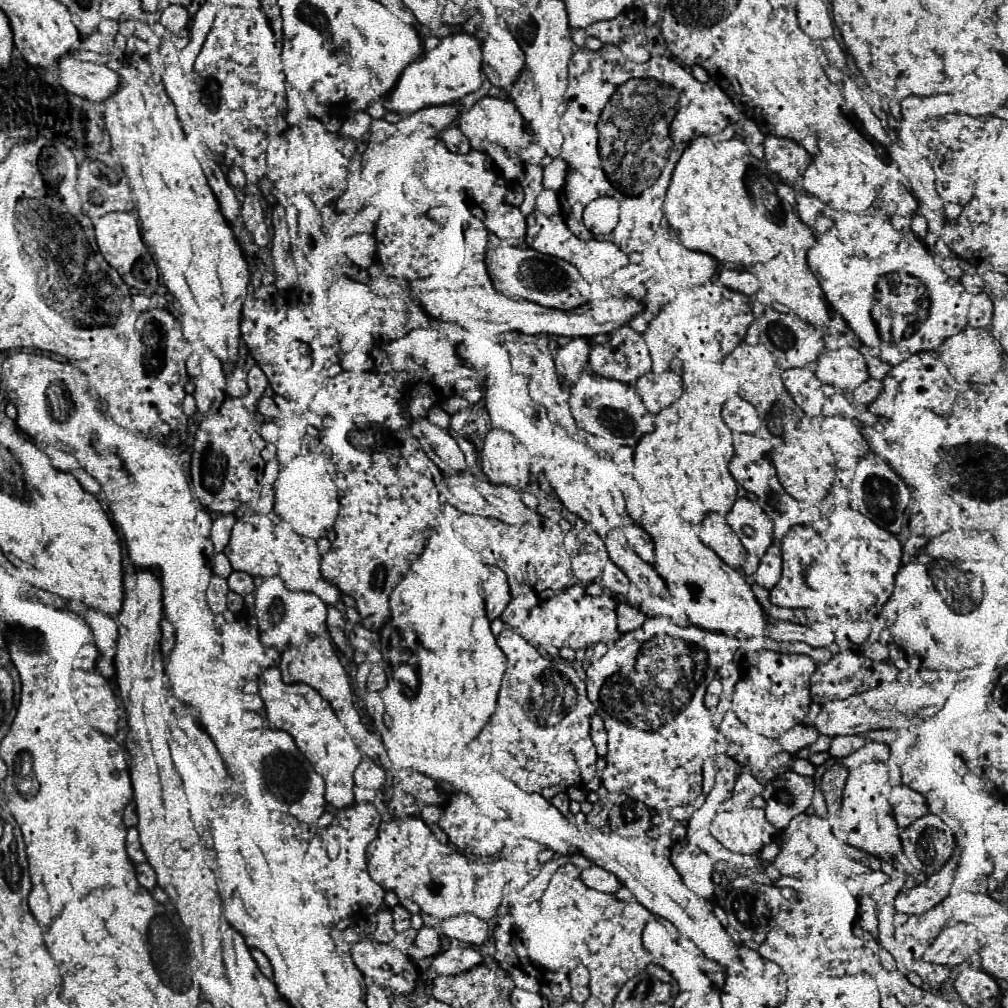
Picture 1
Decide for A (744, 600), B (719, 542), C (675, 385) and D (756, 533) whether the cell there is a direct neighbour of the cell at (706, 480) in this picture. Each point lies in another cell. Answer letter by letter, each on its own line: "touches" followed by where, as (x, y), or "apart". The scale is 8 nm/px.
A: touches (683, 519)
B: touches (707, 514)
C: touches (676, 399)
D: touches (729, 506)

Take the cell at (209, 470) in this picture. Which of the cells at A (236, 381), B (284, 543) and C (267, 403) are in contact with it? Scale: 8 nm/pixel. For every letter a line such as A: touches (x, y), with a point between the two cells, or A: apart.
A: touches (246, 387)
B: touches (258, 491)
C: touches (257, 402)

